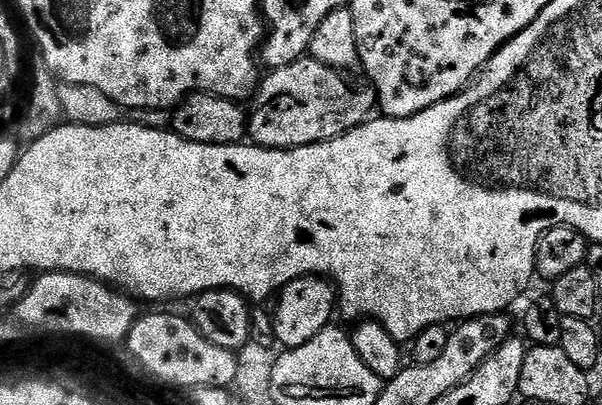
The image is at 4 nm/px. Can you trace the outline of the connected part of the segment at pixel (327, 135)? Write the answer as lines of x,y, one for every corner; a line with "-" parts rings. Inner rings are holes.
307,55
300,61
290,63
290,67
271,70
258,86
254,97
257,109
251,110
248,119
247,136
251,144
260,145
264,149
297,149
303,145
332,141
364,124
377,108
375,92
368,87
355,89
344,77
347,76
341,70
326,67

